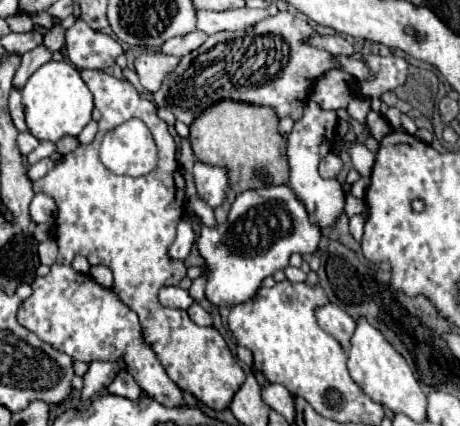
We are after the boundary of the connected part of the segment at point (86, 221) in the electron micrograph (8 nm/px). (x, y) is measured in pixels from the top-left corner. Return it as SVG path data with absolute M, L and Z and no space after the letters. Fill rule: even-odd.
M81 70L81 76L83 76L85 84L89 86L95 108L101 112L99 132L97 132L93 142L81 144L75 152L63 156L51 172L47 172L43 178L33 182L35 192L43 192L43 194L51 196L57 204L57 218L55 218L55 226L53 226L53 236L55 236L55 242L59 246L57 262L59 264L73 264L75 256L85 256L91 266L103 264L103 266L111 268L113 278L115 278L113 280L115 292L131 310L135 310L139 314L139 322L143 326L143 336L145 336L147 344L151 344L157 358L161 360L169 378L179 388L191 392L205 406L209 406L213 410L223 410L229 406L233 394L239 390L239 386L245 380L245 372L239 366L239 360L231 354L231 350L227 348L227 342L223 340L223 336L215 328L197 326L189 318L187 310L167 308L167 306L161 306L157 300L159 288L177 286L185 278L185 272L187 272L187 266L183 262L171 260L167 256L167 248L173 244L177 224L185 212L185 178L179 172L175 140L169 134L167 124L163 120L159 120L157 106L153 102L149 102L147 98L141 98L131 82L119 80L103 70ZM131 118L139 118L145 122L145 126L151 130L151 136L153 136L153 140L157 144L157 152L159 152L159 162L157 162L155 170L151 170L149 174L145 174L141 178L117 176L111 170L107 170L103 166L103 162L99 160L99 144L101 144L103 136L109 130L121 126L123 122L127 122Z

